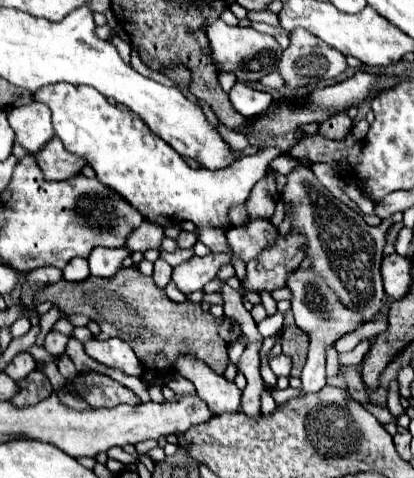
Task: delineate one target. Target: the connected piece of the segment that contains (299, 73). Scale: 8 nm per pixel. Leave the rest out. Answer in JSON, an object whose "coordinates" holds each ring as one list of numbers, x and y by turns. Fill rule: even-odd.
{"coordinates":[[296,28,290,34,290,46,284,50,282,60,278,64,278,70,282,72,288,88,302,88,302,86,316,86,322,80,336,78,346,70,346,56,340,54,336,48,324,44,314,34,310,34,304,28]]}

